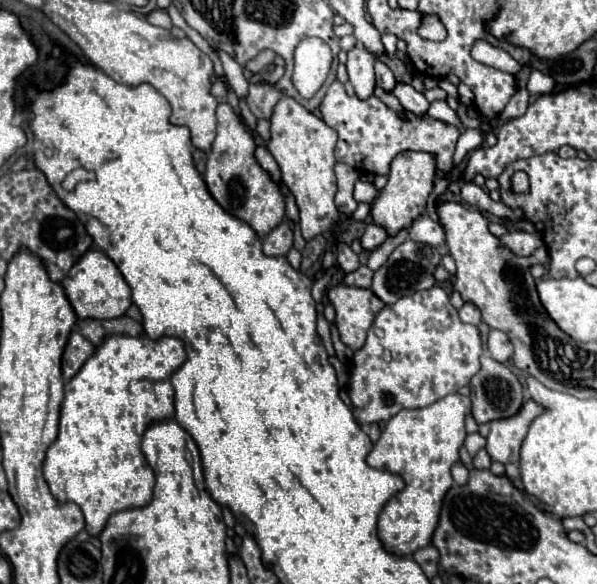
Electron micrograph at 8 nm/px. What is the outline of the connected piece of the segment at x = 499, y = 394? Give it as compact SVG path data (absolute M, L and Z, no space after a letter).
M489 356L481 358L481 372L475 374L475 378L471 380L471 398L473 398L473 418L477 424L511 418L521 410L525 402L523 384L519 382L519 378L505 364Z

